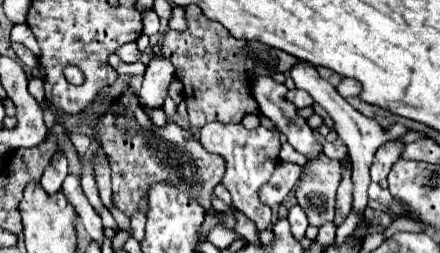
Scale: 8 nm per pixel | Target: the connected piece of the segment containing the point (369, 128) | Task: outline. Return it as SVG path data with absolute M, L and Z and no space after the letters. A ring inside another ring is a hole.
M307 63L295 65L295 69L291 69L291 77L293 77L297 89L307 91L307 93L313 97L313 101L319 103L319 105L329 113L329 117L331 117L333 123L335 123L333 129L337 131L339 139L347 145L347 149L349 149L349 159L351 159L351 163L353 163L353 187L355 187L355 189L353 189L353 197L355 197L353 209L355 209L355 211L363 211L363 209L367 207L367 201L369 201L369 197L367 197L367 187L369 187L371 181L369 181L367 173L369 173L369 167L371 167L371 161L373 161L375 151L377 151L383 143L401 137L407 129L405 129L403 125L383 127L383 125L379 125L375 119L369 119L369 117L361 115L361 113L359 113L357 109L353 109L343 97L339 97L339 93L335 91L335 87L333 87L331 83L327 83L327 81L323 81L323 79L319 77L319 73L317 73L315 67L311 67L311 65L307 65Z

